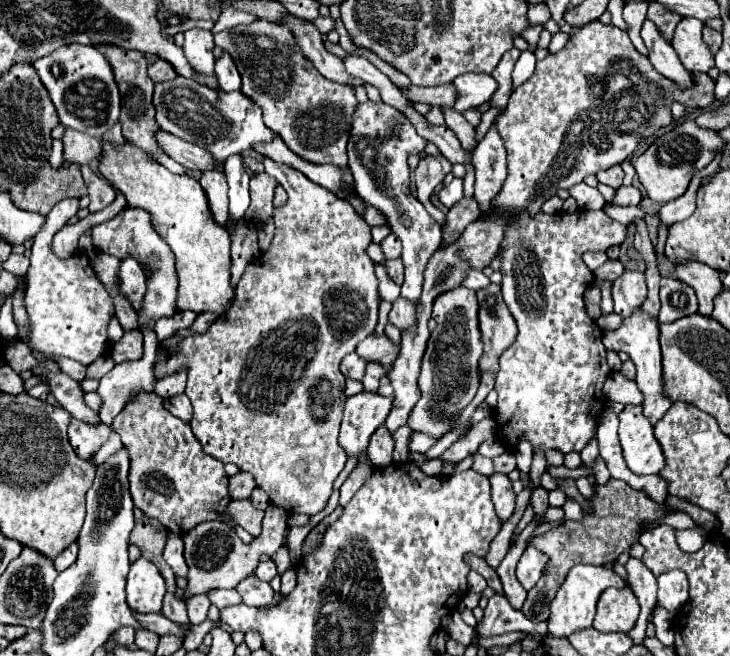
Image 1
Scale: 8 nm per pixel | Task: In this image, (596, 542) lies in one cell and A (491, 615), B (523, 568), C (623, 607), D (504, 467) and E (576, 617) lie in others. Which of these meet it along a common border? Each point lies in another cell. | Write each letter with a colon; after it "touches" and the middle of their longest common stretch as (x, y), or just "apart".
A: touches (531, 620)
B: touches (545, 565)
C: apart
D: apart
E: touches (564, 580)

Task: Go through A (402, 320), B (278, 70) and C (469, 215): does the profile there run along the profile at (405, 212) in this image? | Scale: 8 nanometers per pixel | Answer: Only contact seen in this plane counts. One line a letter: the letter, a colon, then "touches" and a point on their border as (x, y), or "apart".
A: touches (409, 300)
B: touches (348, 135)
C: touches (440, 235)

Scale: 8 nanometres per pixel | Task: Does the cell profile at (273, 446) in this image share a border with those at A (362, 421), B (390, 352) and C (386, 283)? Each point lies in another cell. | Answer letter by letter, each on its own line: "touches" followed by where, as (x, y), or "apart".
A: touches (340, 428)
B: touches (362, 340)
C: touches (377, 280)

